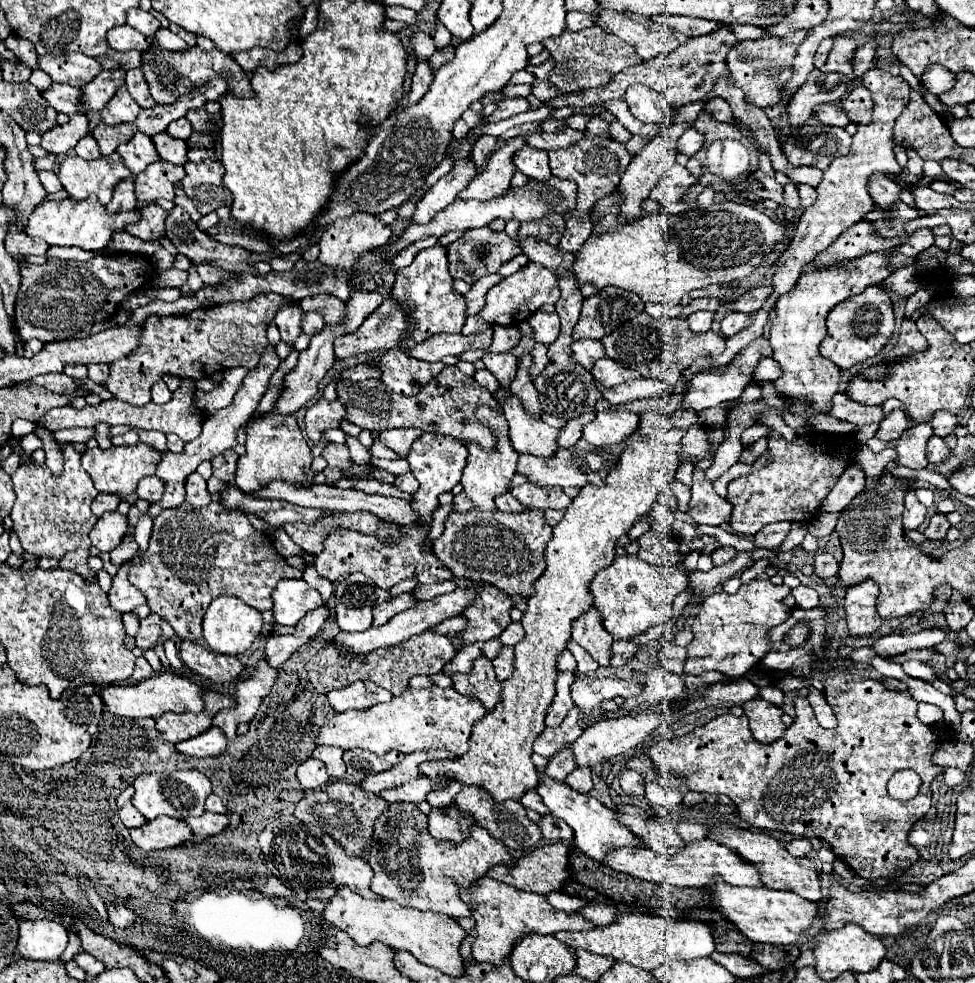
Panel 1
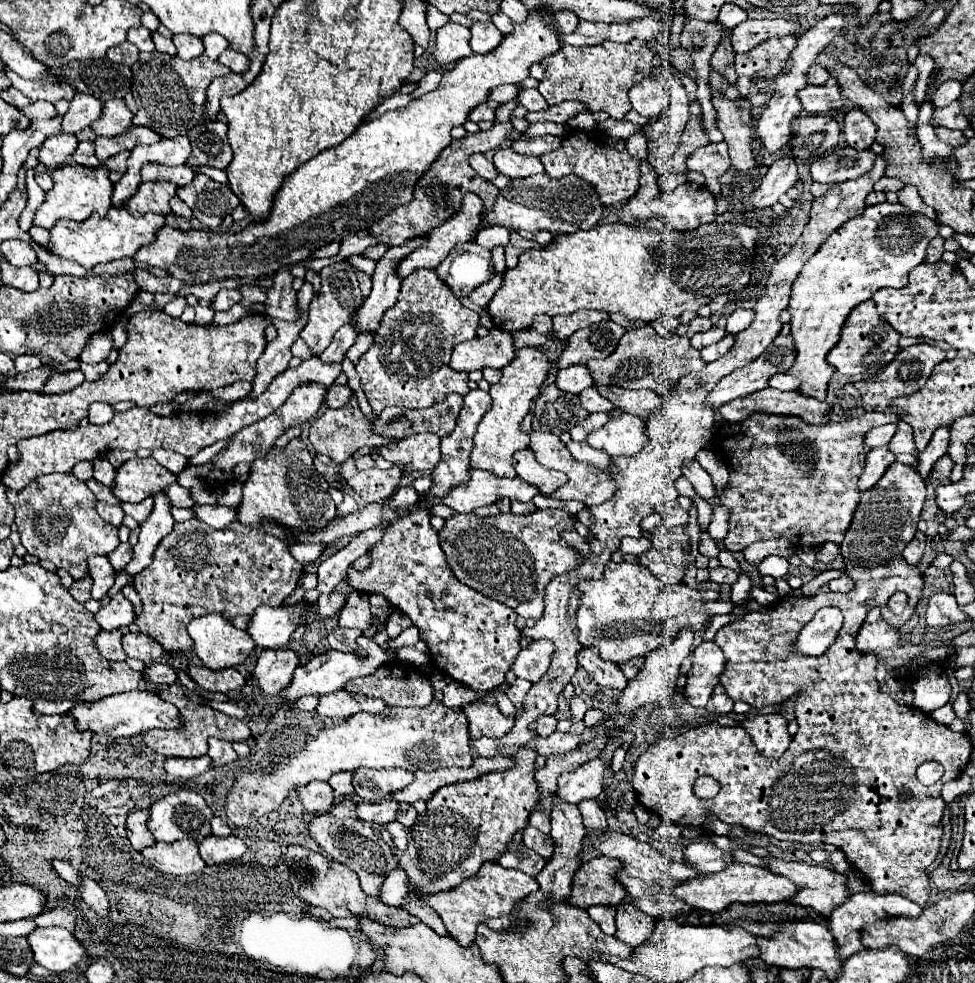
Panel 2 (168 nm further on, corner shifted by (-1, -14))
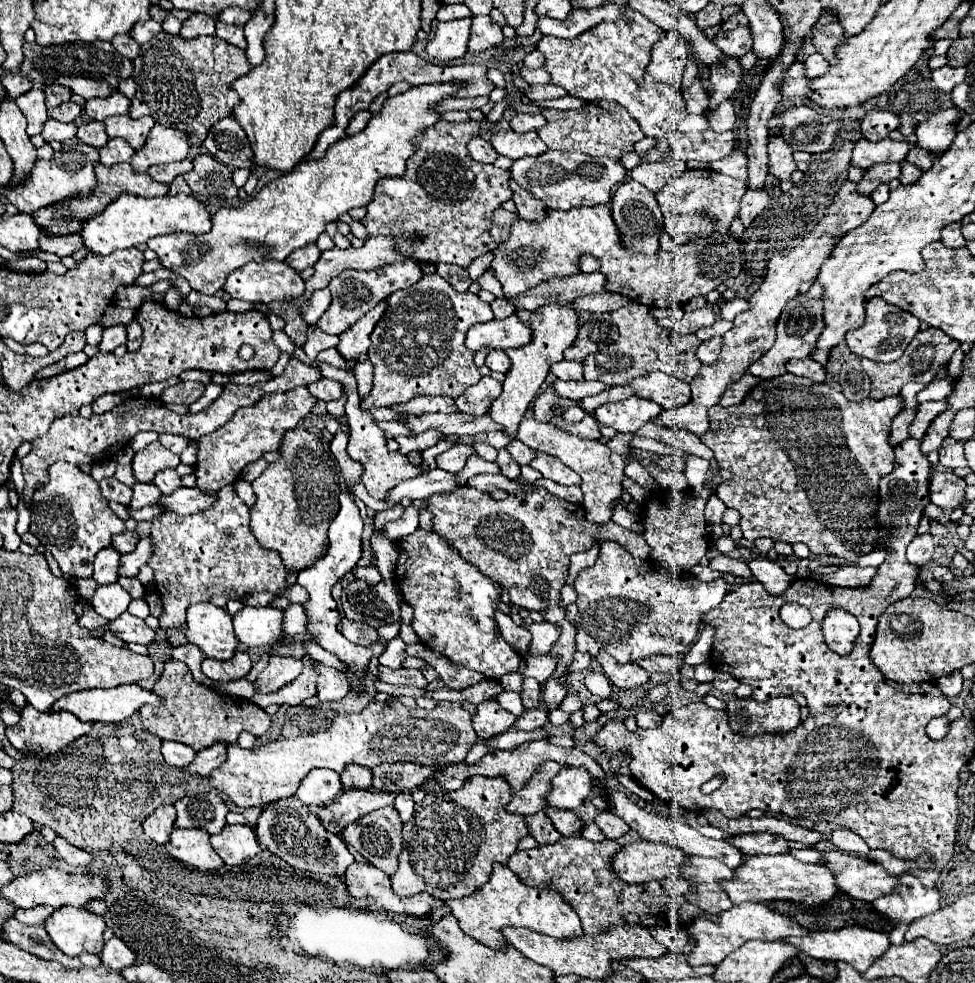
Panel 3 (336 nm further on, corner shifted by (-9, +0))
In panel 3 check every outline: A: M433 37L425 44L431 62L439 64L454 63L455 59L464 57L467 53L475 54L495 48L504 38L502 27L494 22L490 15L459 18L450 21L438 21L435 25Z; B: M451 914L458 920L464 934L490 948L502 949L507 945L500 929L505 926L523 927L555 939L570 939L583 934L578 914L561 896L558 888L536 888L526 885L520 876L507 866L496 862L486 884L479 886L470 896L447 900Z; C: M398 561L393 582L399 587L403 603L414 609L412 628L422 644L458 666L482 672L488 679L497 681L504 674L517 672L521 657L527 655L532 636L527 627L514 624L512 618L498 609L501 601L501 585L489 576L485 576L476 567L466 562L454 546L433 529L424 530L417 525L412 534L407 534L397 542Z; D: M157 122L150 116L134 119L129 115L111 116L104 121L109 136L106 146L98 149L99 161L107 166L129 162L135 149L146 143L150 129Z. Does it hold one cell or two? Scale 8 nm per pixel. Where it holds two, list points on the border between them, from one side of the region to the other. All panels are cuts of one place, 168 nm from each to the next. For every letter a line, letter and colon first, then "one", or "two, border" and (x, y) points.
A: two, border (472, 17), (469, 35), (467, 52)
B: one
C: two, border (498, 610), (495, 613), (495, 618), (500, 633), (520, 657)
D: two, border (109, 138), (121, 137), (134, 149)

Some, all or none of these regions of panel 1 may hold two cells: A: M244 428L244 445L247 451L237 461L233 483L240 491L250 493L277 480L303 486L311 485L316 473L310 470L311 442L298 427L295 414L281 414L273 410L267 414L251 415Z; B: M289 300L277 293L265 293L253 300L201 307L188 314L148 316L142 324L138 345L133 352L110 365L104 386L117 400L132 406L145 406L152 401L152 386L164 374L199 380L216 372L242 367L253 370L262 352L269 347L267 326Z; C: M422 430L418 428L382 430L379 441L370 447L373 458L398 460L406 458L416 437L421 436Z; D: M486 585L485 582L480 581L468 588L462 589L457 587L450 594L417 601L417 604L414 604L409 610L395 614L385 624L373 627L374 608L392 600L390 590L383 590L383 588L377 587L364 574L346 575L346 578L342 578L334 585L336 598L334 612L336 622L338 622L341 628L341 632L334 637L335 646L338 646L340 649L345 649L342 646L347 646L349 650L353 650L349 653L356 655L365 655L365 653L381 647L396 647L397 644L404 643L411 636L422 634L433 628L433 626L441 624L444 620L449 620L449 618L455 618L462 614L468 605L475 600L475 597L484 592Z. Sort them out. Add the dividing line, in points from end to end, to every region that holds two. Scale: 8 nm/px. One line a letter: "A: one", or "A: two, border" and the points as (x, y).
A: one
B: one
C: two, border (379, 441), (391, 447), (400, 457)
D: two, border (372, 627), (362, 631), (341, 631)

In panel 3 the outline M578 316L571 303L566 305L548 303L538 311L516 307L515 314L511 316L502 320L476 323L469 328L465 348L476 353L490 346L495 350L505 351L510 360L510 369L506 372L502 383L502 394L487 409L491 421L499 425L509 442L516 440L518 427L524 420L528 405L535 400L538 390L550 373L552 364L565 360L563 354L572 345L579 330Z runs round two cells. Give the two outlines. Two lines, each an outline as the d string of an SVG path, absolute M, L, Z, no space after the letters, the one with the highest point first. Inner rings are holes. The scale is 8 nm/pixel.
M548 303L538 311L528 311L516 307L515 316L530 329L531 340L527 346L505 351L511 366L502 383L502 394L487 409L487 415L490 416L491 421L499 425L509 442L516 440L518 427L524 420L528 405L535 400L538 390L541 389L546 376L550 373L552 364L565 360L563 354L572 345L579 330L579 315L573 310L571 303L566 305Z
M511 314L502 320L473 324L466 335L465 348L473 353L480 352L486 346L508 351L527 346L530 340L530 329L515 314Z

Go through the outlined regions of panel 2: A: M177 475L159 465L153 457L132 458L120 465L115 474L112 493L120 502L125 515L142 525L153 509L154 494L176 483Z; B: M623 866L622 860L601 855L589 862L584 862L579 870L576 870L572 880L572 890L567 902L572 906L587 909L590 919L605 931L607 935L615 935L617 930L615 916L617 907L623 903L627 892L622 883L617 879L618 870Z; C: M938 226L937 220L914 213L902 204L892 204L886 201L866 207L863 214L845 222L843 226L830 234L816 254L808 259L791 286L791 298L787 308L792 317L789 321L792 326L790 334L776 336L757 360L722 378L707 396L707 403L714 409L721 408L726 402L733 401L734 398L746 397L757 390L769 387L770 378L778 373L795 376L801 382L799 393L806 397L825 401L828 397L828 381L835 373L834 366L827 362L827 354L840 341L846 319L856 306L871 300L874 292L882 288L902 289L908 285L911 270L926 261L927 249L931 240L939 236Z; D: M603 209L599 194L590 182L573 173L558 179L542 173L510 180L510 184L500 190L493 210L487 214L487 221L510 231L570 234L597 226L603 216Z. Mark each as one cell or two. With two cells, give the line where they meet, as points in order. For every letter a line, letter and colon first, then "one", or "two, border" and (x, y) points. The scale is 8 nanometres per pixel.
A: two, border (152, 497), (148, 496), (136, 503), (128, 501), (122, 503)
B: two, border (616, 907), (599, 903), (586, 908)
C: two, border (790, 332), (796, 356), (793, 363), (786, 370), (787, 372)
D: one

